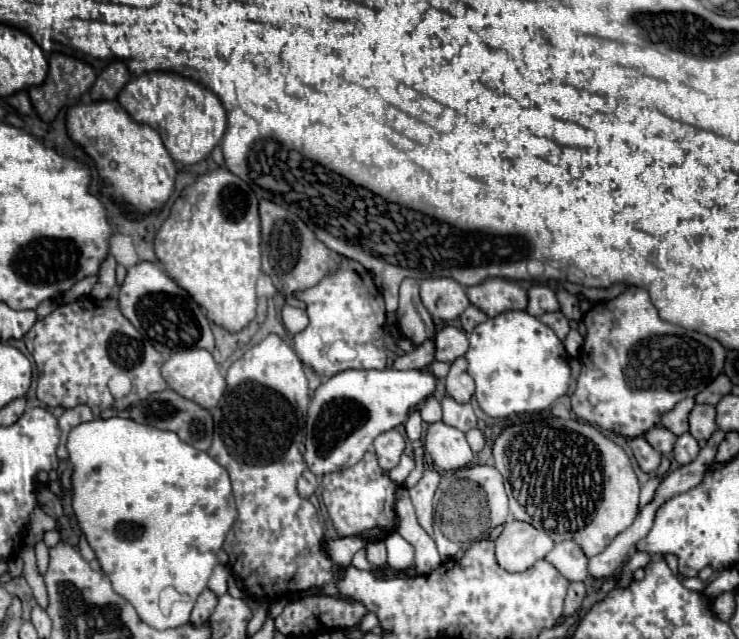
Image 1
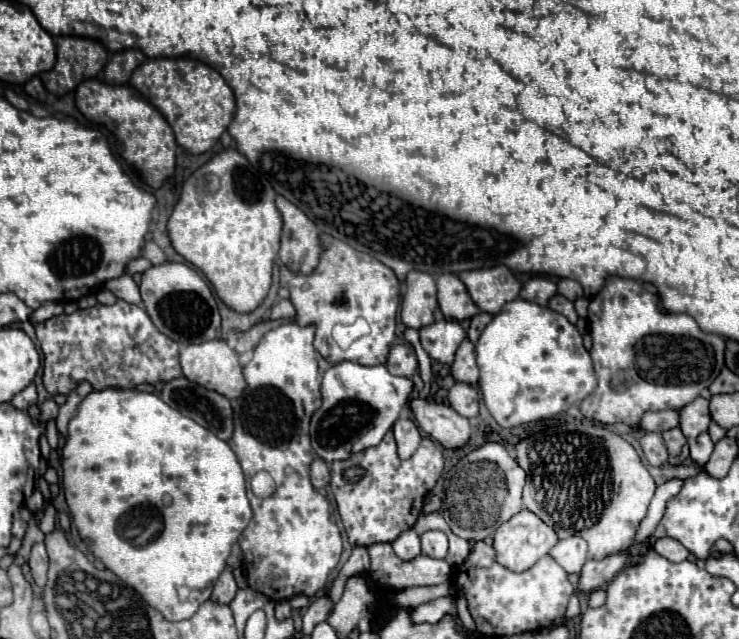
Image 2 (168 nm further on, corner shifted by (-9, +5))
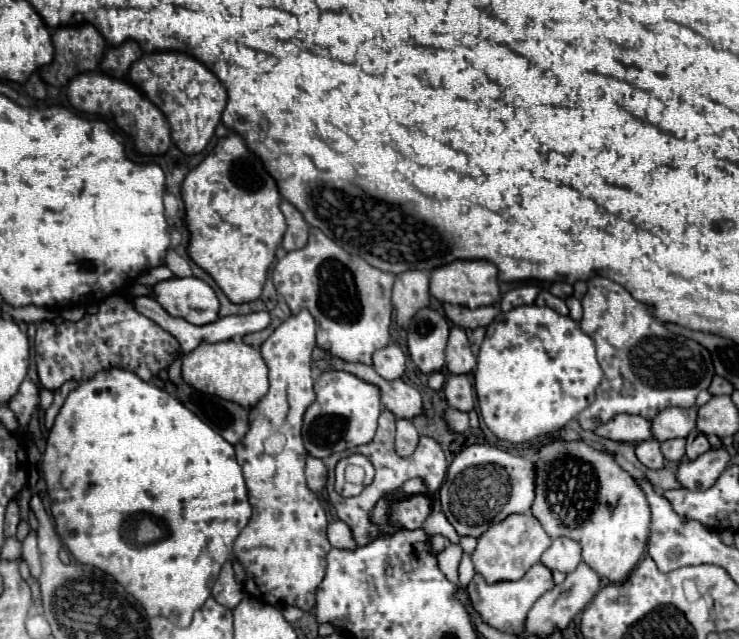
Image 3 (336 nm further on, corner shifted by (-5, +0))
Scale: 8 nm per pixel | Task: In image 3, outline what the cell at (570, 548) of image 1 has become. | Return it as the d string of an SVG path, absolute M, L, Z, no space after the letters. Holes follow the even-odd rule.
M558 537L552 541L552 545L542 553L540 559L550 571L562 571L570 573L574 567L582 561L580 557L580 545L568 537Z

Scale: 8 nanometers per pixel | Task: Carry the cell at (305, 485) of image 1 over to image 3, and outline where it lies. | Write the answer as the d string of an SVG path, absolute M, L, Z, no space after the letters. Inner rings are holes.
M312 455L306 459L306 481L312 491L322 491L322 487L326 485L326 467Z

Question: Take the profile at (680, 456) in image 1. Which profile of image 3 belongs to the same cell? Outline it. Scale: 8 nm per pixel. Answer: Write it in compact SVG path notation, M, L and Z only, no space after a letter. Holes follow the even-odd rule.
M698 435L698 437L686 447L686 457L688 457L688 459L696 459L698 455L706 453L708 449L710 449L710 443L708 443L706 435Z

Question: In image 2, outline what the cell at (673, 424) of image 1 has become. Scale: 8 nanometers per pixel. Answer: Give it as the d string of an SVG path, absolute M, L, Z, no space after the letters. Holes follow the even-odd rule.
M662 410L650 412L642 418L642 432L664 432L670 428L680 426L680 412L678 410Z

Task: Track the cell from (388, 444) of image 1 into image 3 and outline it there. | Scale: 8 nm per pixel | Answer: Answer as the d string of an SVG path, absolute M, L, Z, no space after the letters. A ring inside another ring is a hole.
M408 419L396 421L396 453L400 457L408 457L414 453L418 445L418 431Z

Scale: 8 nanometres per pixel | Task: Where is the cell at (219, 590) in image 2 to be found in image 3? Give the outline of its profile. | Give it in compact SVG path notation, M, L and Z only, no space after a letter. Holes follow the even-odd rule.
M228 559L222 565L222 571L212 587L212 595L220 605L224 605L228 609L234 609L244 599L244 587L240 583L236 583L236 579L234 579L232 559Z

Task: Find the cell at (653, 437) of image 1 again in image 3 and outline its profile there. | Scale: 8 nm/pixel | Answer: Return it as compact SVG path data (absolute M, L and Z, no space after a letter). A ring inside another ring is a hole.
M670 439L666 443L662 443L662 453L664 453L664 459L668 461L682 461L684 459L684 445L686 445L686 439Z

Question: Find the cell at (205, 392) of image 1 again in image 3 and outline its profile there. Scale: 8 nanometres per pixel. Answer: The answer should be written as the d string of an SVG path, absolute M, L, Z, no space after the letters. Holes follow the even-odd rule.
M232 339L200 343L192 353L186 353L182 357L182 379L198 391L230 399L242 407L254 407L268 393L268 367L260 355L260 349Z

